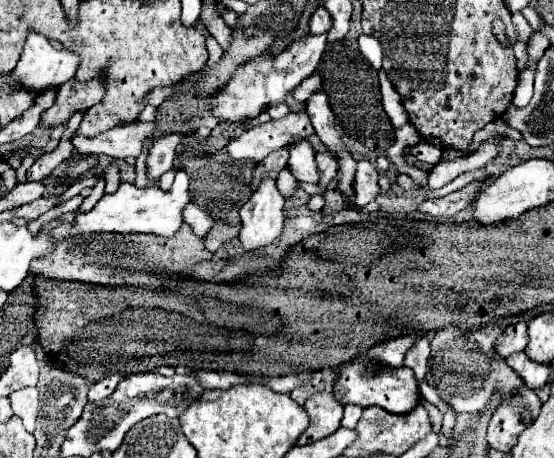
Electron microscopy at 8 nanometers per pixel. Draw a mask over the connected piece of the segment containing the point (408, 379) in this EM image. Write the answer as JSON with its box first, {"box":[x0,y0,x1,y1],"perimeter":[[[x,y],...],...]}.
{"box":[333,358,423,414],"perimeter":[[[355,358],[345,364],[345,368],[341,370],[341,376],[337,378],[337,382],[333,386],[333,394],[337,396],[337,400],[343,406],[345,404],[357,404],[361,408],[381,406],[383,410],[387,410],[391,414],[407,414],[407,412],[415,410],[423,400],[419,382],[415,380],[415,374],[409,368],[403,366],[403,368],[397,368],[397,372],[381,372],[381,376],[365,378],[365,372],[361,372],[361,358]]]}

